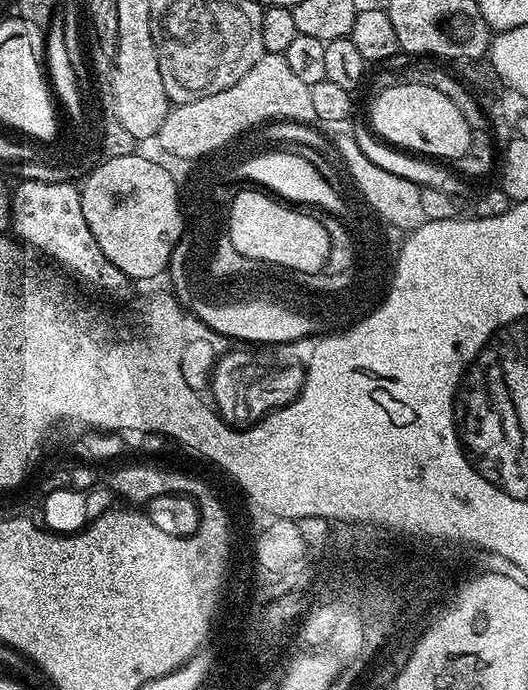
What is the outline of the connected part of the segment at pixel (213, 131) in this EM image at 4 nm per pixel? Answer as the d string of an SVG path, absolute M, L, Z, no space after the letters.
M265 52L230 90L218 90L218 94L175 105L162 122L158 137L170 154L192 160L227 149L235 136L244 136L273 120L317 123L310 84L295 76L282 52Z

